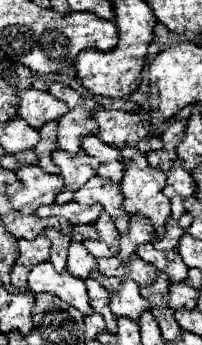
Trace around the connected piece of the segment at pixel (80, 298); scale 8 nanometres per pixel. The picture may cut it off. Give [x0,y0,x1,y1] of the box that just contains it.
[29,260,93,314]

